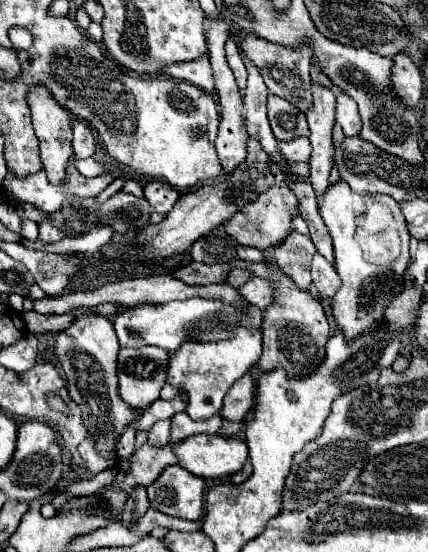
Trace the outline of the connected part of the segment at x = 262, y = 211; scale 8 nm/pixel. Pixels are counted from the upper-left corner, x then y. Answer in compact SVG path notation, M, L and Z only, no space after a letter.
M274 186L266 190L266 194L260 194L256 202L250 202L250 206L238 210L238 214L234 214L234 218L224 224L224 230L232 238L236 238L238 244L242 246L268 250L282 244L288 238L292 230L292 216L296 214L298 214L298 198L294 196L294 192L288 186Z

